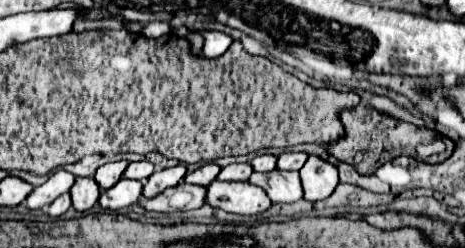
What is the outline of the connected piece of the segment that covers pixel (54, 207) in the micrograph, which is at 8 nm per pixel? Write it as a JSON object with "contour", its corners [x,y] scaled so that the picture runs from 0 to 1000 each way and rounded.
{"contour":[[[131,782],[110,831],[105,831],[105,871],[127,879],[135,855],[144,855],[153,831],[153,782]]]}

